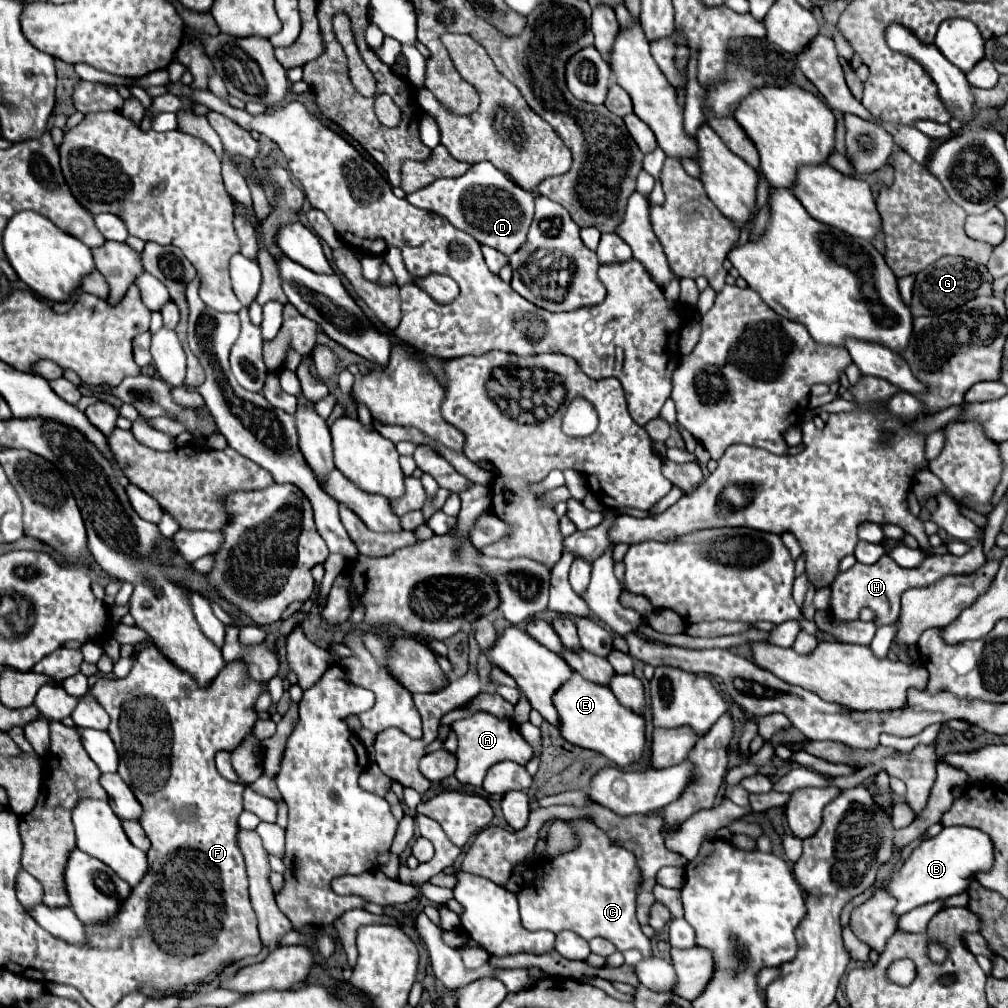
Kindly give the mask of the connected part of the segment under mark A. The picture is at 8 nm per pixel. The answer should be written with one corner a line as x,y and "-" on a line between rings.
474,712
462,720
456,720
450,728
458,738
456,778
462,784
482,786
482,780
484,780
488,768
494,766
496,762
512,760
520,766
526,766
528,760
532,758
532,746
522,738
518,724
514,720
500,720
488,712

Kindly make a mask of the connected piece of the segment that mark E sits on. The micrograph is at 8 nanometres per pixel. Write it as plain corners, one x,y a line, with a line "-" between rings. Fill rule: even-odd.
572,674
564,686
552,696
552,702
558,710
560,718
560,734
570,744
580,748
596,750
612,760
616,766
628,766
642,756
644,750
644,718
634,710
622,706
608,686
600,686
596,682
588,682
580,674

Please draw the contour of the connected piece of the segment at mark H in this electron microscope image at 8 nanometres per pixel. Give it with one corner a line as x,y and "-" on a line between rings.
976,544
970,548
964,556
952,556
952,554
942,554
942,556
928,556
920,566
906,570
898,566
890,556
882,556
876,564
860,564
856,562
850,570
840,572
830,586
832,596
830,596
830,614
836,618
836,622
854,622
860,618
862,608
872,608
876,612
876,624
892,624
898,620
900,612
900,596
914,586
930,586
932,582
938,582
940,578
948,574
970,574
972,570
978,570
986,562
986,556
982,552
982,544

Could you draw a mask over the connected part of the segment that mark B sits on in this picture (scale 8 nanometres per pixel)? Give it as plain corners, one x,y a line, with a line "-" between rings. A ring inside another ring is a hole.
966,826
944,828
938,836
916,846
908,860
898,870
894,870
890,880
886,882
886,890
898,900
894,914
902,916
922,904
936,902
940,898
946,900
954,894
964,892
976,872
992,868
992,860
994,848
988,834

